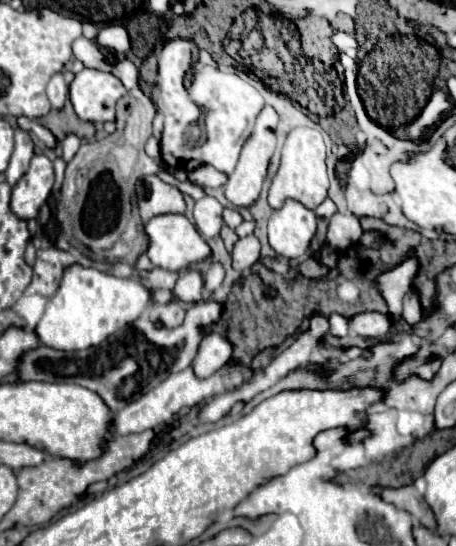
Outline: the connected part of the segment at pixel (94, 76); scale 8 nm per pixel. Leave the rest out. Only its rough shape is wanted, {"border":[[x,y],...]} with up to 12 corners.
{"border":[[95,68],[69,86],[75,112],[87,122],[115,120],[125,88]]}

